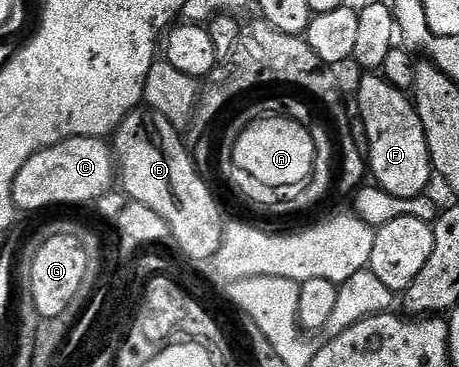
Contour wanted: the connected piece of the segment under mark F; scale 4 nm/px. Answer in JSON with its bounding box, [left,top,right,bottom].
[358,74,432,199]

